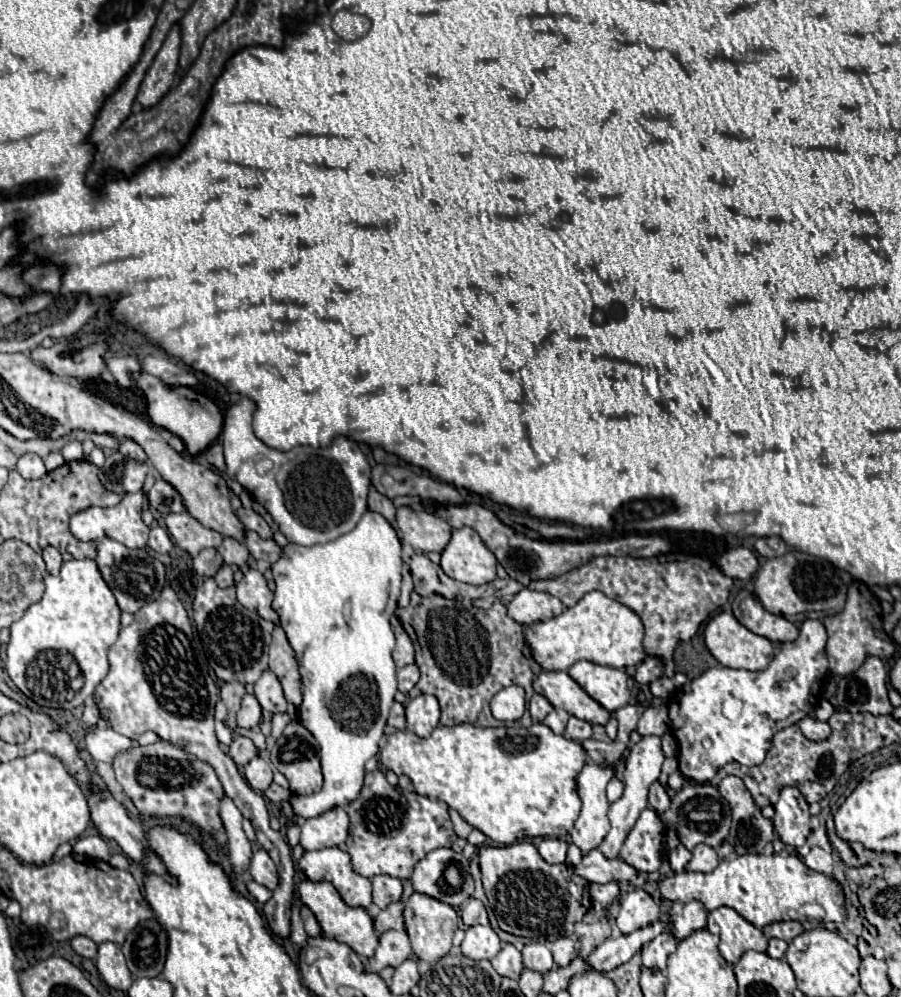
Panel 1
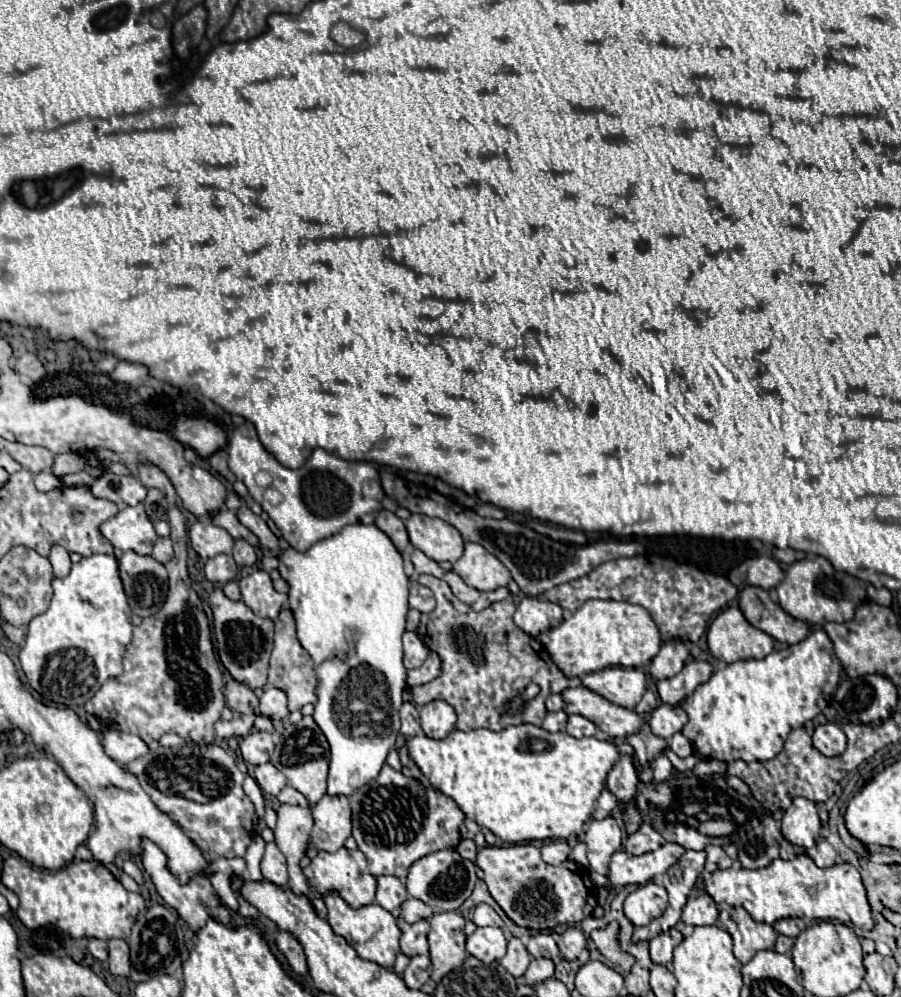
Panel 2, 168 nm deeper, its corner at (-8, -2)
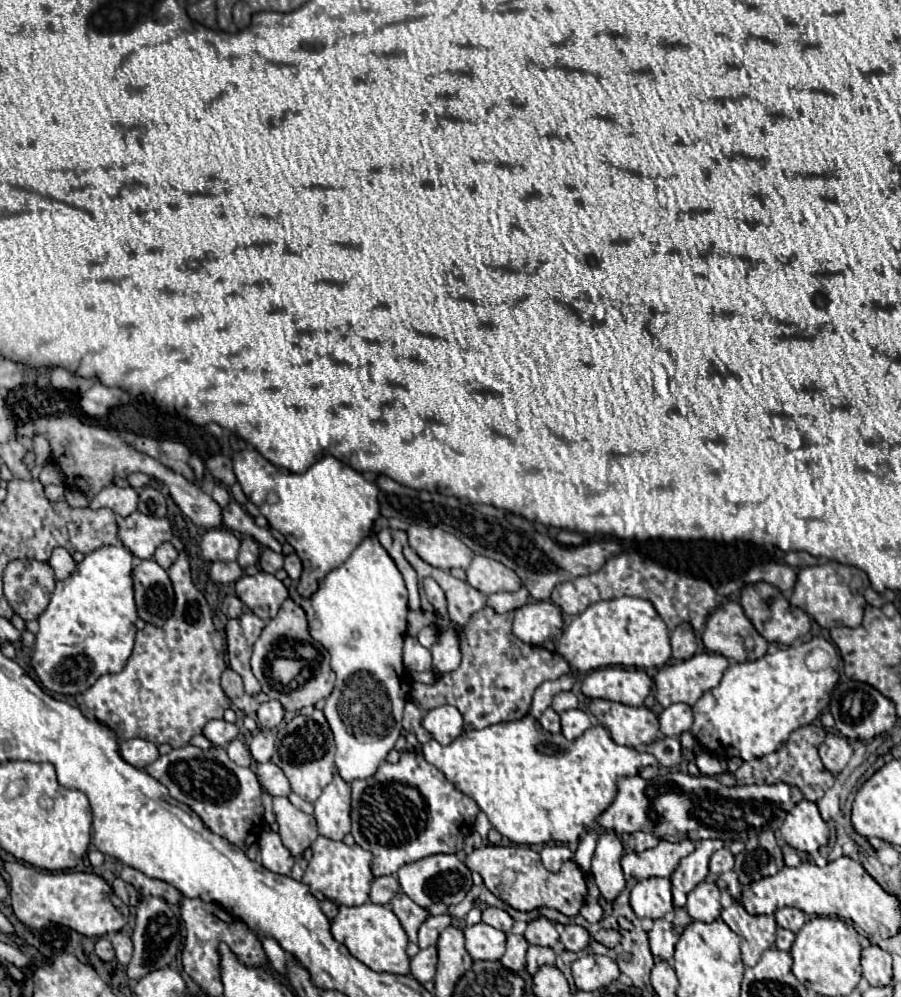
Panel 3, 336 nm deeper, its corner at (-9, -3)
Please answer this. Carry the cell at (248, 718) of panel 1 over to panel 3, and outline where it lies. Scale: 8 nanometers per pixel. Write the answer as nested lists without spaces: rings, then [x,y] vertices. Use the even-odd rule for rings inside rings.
[[[211,720],[203,728],[203,736],[211,740],[215,746],[227,746],[233,738],[237,738],[237,724],[229,724],[225,720]]]

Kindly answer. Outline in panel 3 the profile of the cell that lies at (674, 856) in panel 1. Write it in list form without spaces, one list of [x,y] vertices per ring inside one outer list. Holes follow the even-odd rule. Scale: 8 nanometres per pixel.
[[[699,840],[695,850],[679,862],[679,868],[671,874],[675,906],[685,906],[687,894],[709,874],[711,854],[723,846],[723,840]]]

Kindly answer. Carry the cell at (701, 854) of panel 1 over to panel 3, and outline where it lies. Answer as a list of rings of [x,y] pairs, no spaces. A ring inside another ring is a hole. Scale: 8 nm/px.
[[[721,848],[717,850],[713,856],[711,856],[711,862],[709,862],[709,870],[713,876],[719,876],[727,870],[733,868],[733,854],[729,852],[729,848]]]

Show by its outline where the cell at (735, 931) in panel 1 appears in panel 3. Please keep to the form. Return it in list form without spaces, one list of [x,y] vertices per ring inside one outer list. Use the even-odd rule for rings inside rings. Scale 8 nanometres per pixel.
[[[739,902],[721,912],[725,924],[741,936],[741,958],[745,966],[755,966],[761,954],[775,946],[777,924],[773,916],[749,914]]]

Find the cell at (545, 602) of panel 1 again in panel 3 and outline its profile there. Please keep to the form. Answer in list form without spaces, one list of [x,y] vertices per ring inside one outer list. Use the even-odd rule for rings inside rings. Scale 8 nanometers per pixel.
[[[529,602],[515,610],[513,634],[525,644],[539,646],[545,640],[561,636],[561,630],[561,610],[553,602]]]

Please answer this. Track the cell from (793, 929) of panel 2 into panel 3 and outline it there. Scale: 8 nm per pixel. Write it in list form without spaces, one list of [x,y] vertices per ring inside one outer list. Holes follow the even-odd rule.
[[[779,908],[775,912],[775,918],[781,928],[787,928],[791,932],[799,932],[799,928],[805,924],[805,912],[797,908]]]

